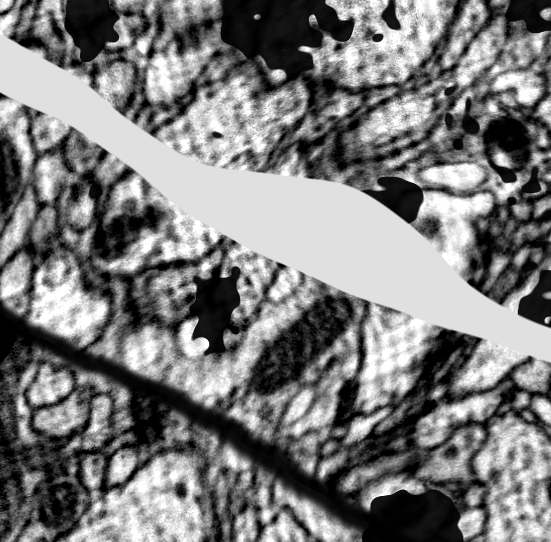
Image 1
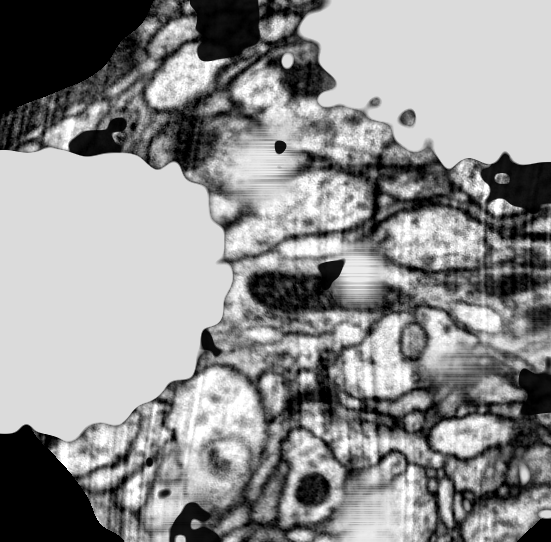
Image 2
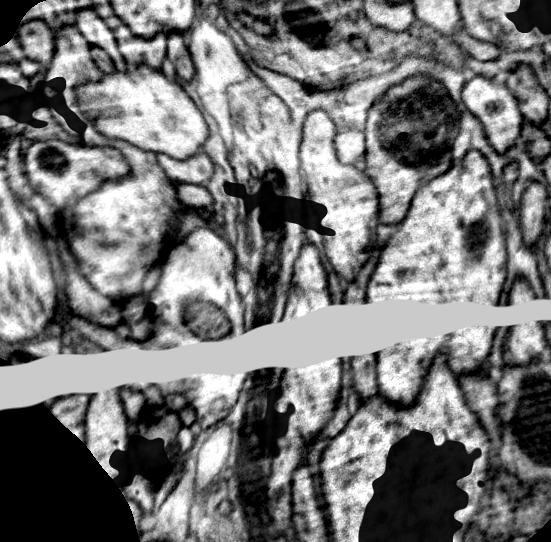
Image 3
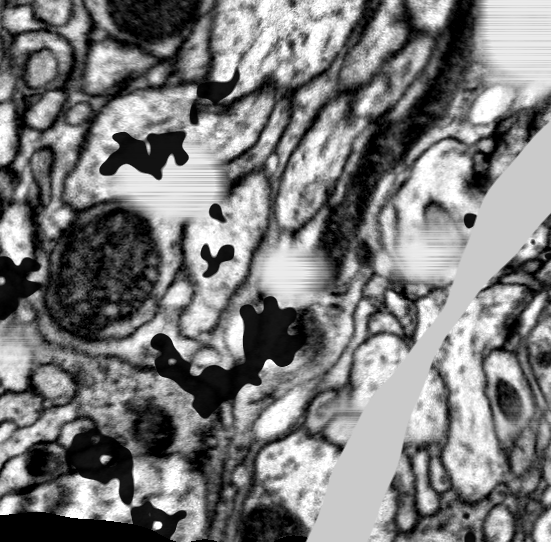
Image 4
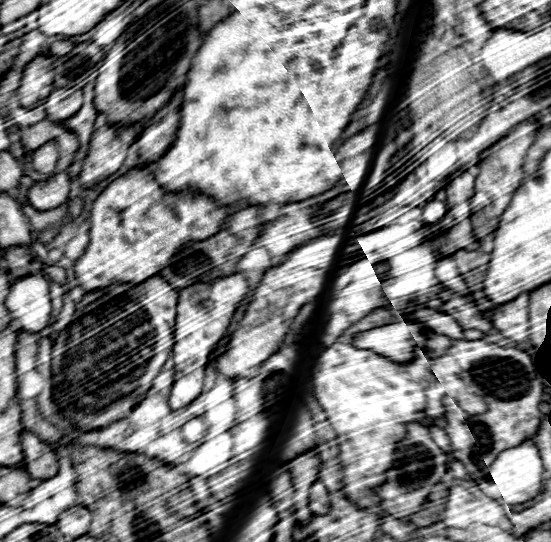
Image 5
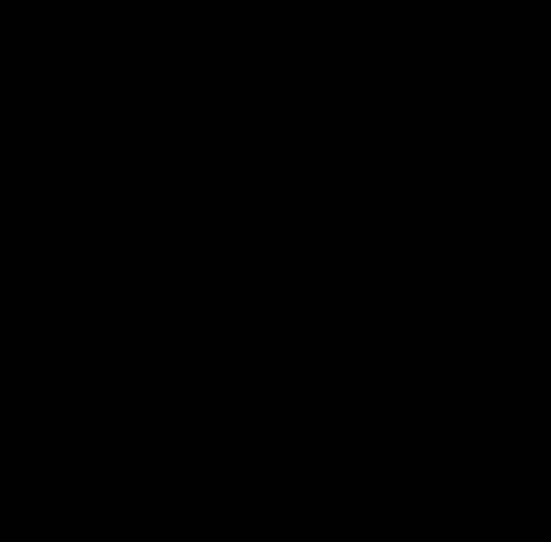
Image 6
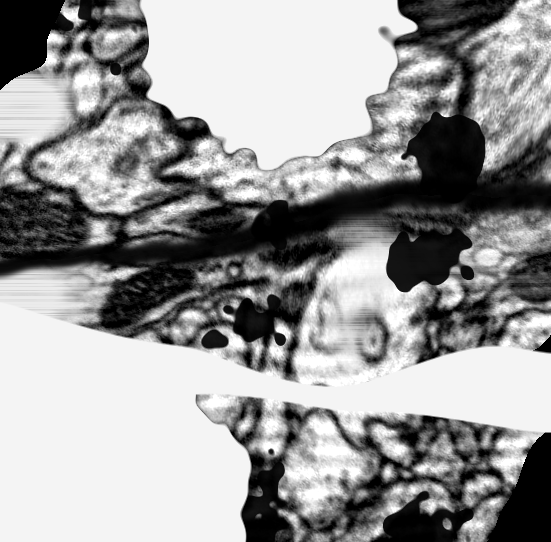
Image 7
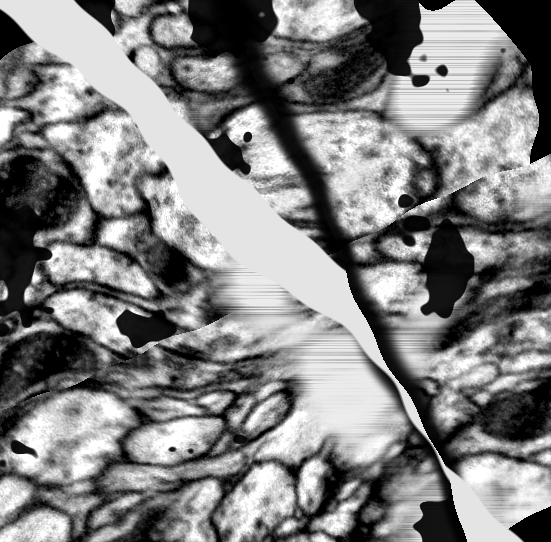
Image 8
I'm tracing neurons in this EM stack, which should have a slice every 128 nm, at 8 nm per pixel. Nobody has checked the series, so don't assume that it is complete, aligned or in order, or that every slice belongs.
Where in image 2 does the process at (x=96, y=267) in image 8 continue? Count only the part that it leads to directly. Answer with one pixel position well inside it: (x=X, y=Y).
(x=318, y=201)

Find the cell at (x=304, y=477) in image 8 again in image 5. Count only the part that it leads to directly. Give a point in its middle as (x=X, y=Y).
(x=442, y=325)

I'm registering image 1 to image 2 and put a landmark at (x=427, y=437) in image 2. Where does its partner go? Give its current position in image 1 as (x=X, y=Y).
(x=480, y=377)

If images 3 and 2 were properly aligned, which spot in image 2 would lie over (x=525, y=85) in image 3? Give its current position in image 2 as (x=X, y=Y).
(x=141, y=41)

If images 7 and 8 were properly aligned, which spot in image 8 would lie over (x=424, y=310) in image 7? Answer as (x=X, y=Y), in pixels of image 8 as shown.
(x=400, y=429)

